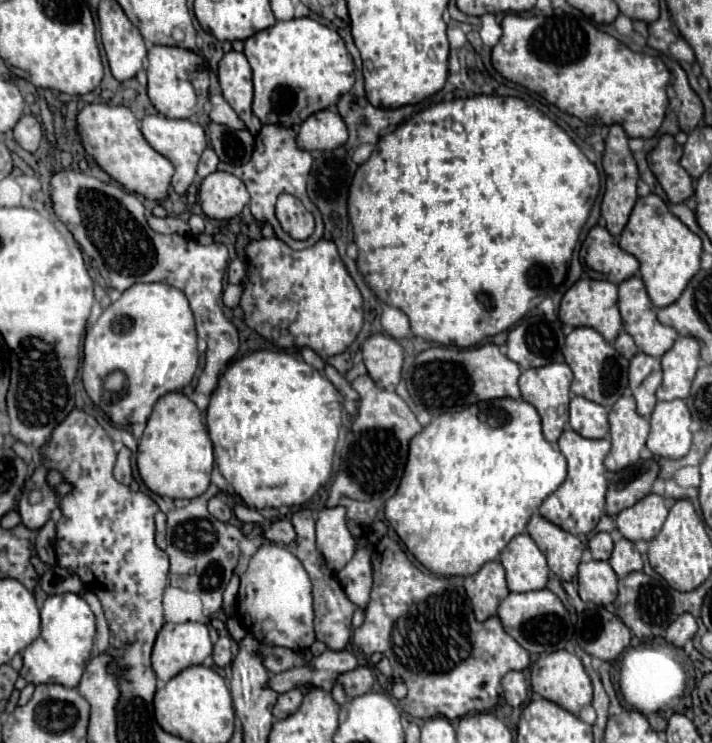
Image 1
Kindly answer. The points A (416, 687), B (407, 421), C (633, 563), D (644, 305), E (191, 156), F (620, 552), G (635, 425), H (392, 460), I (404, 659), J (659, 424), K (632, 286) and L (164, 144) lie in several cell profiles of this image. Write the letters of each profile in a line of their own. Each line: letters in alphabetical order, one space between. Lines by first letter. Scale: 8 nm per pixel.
A I
B H
C F
D K
E L
G
J

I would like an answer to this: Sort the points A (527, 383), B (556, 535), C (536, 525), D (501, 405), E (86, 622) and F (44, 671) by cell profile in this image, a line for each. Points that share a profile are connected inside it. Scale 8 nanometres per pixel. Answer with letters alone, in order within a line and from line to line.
A
B C
D
E F

